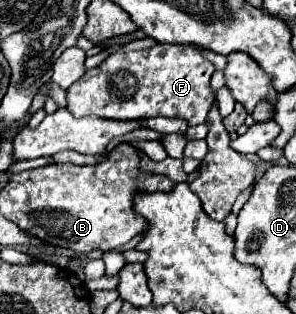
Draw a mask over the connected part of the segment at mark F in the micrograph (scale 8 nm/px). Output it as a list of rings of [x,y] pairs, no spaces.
[[[157,44],[149,50],[137,52],[115,52],[107,60],[103,60],[97,68],[87,70],[71,88],[67,90],[67,110],[77,116],[99,116],[111,120],[137,120],[137,118],[185,118],[189,126],[203,124],[207,112],[213,104],[213,90],[209,88],[209,78],[215,72],[215,66],[207,62],[199,50],[177,46],[177,44]]]

